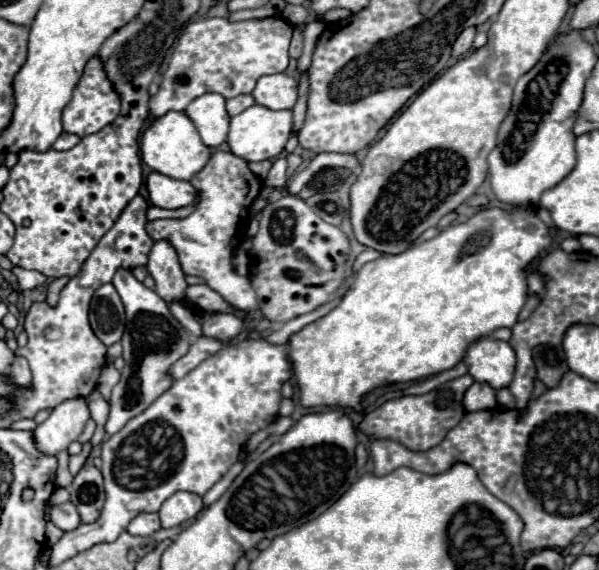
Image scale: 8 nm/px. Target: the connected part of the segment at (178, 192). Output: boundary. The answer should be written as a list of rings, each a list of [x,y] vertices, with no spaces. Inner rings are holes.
[[[150,172],[146,180],[146,188],[150,194],[150,204],[166,210],[176,210],[190,206],[196,198],[196,190],[190,182],[172,180],[160,172]]]

